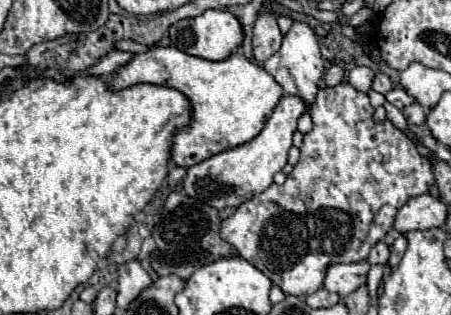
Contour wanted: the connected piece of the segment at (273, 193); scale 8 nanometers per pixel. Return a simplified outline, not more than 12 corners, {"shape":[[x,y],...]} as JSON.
{"shape":[[348,82],[222,240],[284,294],[362,261],[430,160]]}

